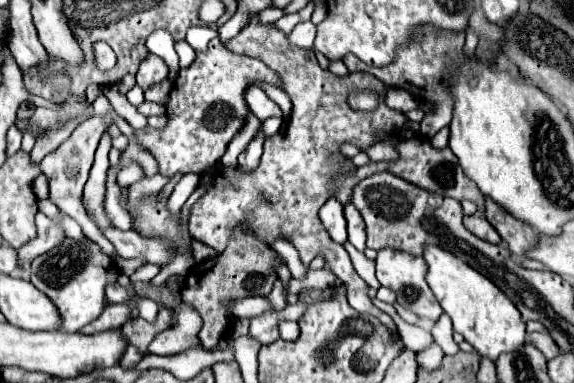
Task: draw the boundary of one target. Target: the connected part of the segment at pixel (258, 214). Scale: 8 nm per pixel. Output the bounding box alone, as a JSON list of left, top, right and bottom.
[191,16,407,340]

